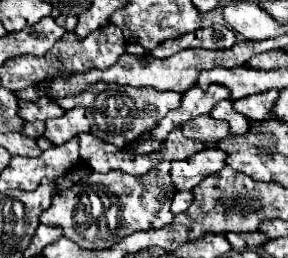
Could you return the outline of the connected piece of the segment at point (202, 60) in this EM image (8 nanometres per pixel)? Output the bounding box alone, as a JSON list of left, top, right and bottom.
[51,42,265,96]

